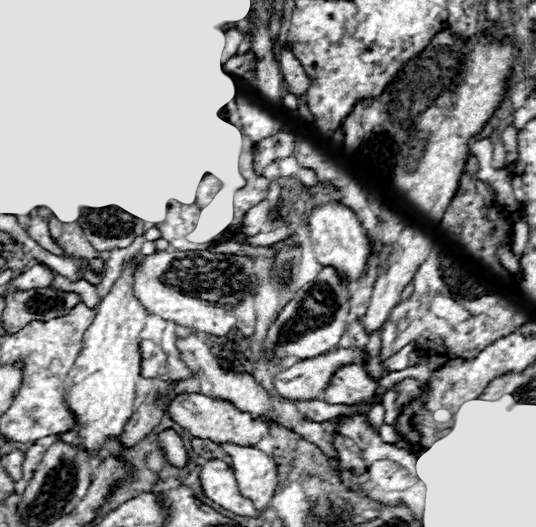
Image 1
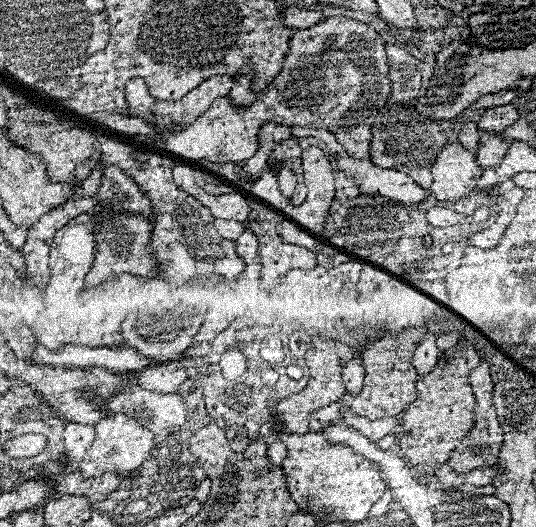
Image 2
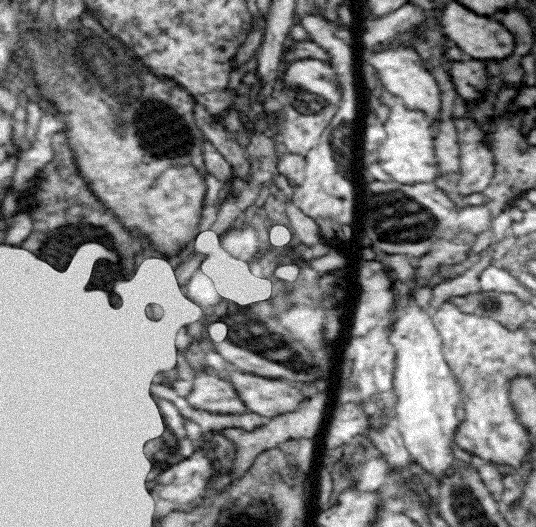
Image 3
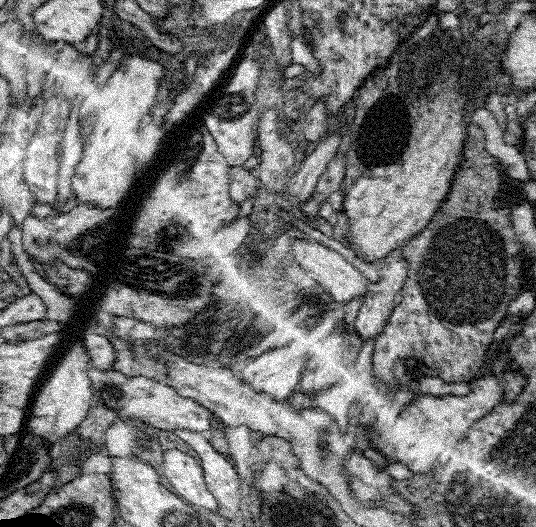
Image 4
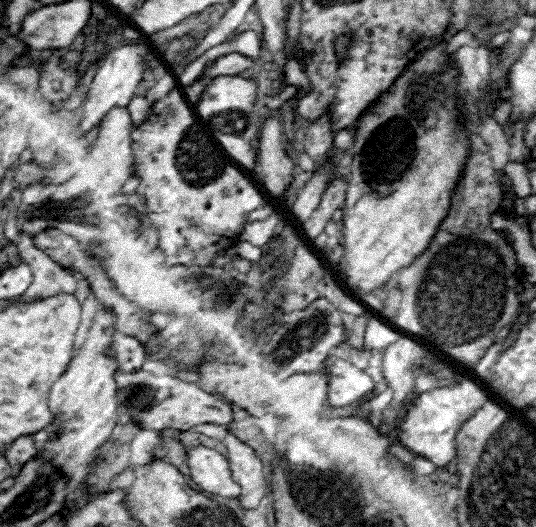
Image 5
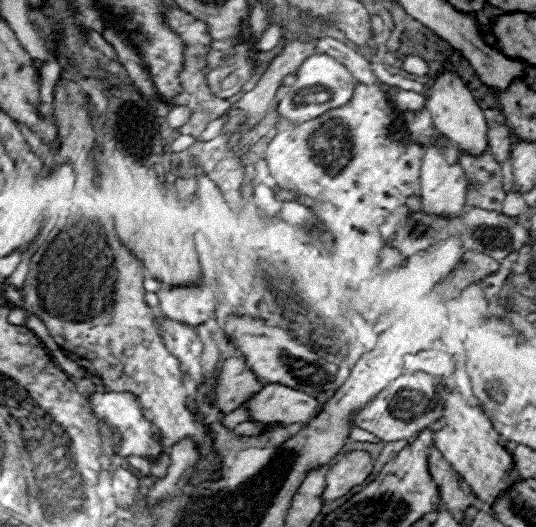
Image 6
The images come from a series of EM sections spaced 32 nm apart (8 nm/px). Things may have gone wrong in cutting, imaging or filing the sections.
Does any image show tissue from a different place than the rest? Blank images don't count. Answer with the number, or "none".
2

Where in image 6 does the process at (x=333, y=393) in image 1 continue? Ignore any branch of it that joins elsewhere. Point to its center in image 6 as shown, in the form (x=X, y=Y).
(x=237, y=387)

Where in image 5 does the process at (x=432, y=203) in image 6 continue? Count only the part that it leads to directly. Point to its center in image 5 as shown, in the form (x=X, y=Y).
(x=105, y=171)

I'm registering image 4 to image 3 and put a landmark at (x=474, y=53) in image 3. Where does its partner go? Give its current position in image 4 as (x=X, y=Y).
(x=75, y=36)

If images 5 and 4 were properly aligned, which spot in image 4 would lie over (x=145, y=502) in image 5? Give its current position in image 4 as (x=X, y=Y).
(x=119, y=489)

